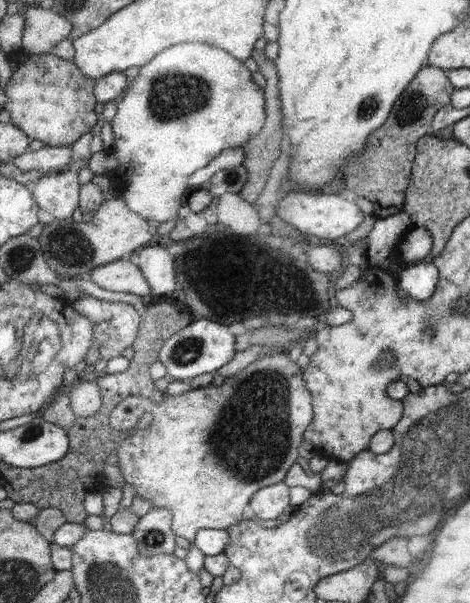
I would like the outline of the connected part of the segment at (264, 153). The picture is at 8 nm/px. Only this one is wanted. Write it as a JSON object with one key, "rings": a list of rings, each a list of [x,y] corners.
{"rings":[[[253,49],[249,56],[257,64],[257,70],[265,78],[265,100],[266,100],[266,123],[258,135],[248,140],[248,143],[242,145],[244,152],[244,162],[242,167],[248,172],[248,180],[246,186],[242,188],[238,194],[247,202],[254,203],[256,196],[262,192],[266,179],[269,177],[270,169],[274,161],[278,158],[280,142],[282,142],[282,134],[280,134],[280,100],[278,100],[279,90],[277,87],[279,76],[275,70],[275,66],[269,59],[265,59],[262,53]]]}

